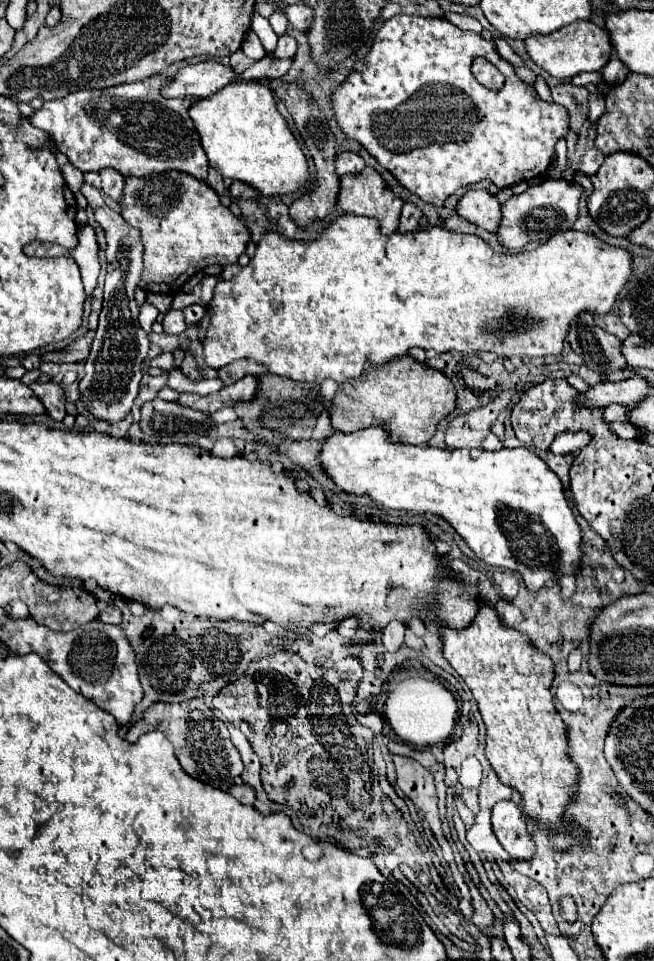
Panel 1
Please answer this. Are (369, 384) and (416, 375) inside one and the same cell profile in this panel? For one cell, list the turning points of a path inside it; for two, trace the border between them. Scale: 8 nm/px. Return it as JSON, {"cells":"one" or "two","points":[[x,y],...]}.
{"cells":"one","points":[[414,378]]}

